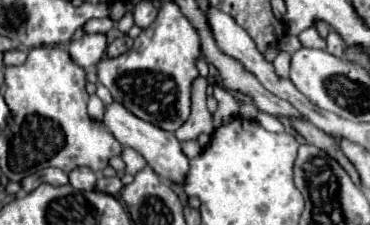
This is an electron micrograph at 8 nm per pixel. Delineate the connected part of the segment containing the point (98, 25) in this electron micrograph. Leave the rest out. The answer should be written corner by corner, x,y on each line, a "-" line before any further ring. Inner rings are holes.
94,19
94,21
88,21
88,23
84,23
84,27
82,27
82,31
84,33
106,33
108,29
112,29
112,19

